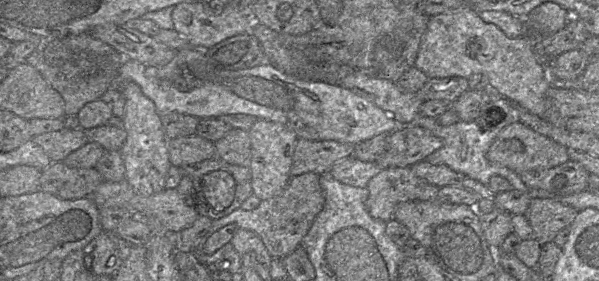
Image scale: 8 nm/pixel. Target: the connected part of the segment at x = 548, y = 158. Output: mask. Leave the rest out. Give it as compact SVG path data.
M520 121L507 126L498 133L486 158L492 164L506 167L518 175L529 170L553 168L570 160L569 150L565 146L535 132Z

